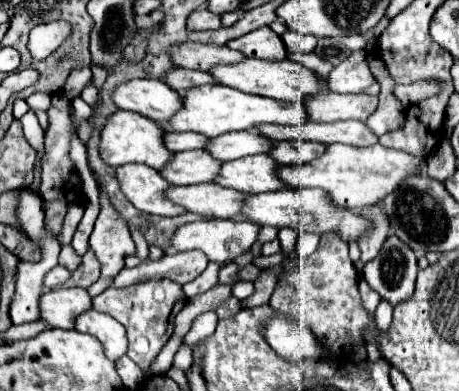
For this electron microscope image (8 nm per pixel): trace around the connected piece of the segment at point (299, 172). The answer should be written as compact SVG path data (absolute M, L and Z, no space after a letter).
M331 144L327 146L327 152L319 158L313 160L311 164L299 164L299 166L281 166L279 168L279 178L289 186L289 188L323 188L329 192L329 196L335 200L337 206L343 208L363 208L363 206L381 206L385 196L391 194L399 184L413 174L421 174L423 158L411 156L401 150L391 150L381 144L369 146L369 148L355 148L355 146L345 146L345 144Z

